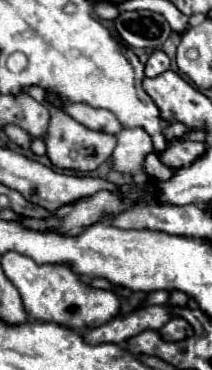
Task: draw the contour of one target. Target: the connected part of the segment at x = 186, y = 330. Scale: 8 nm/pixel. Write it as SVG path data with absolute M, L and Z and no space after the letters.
M172 318L168 324L164 324L158 330L158 334L160 334L162 340L174 340L174 342L178 342L178 340L184 340L184 338L192 336L194 330L192 330L192 326L184 318Z

